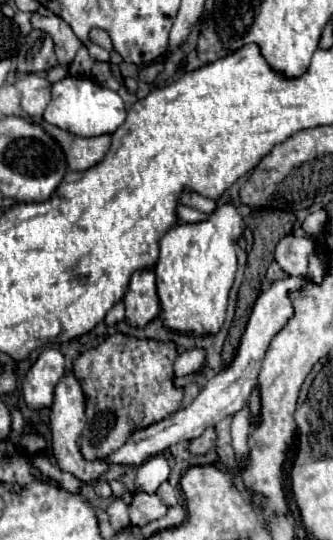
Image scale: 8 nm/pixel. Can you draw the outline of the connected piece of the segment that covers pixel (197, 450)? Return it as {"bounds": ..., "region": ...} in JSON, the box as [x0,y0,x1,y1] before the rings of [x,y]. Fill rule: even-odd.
{"bounds":[191,429,215,455],"region":[[[209,429],[209,431],[205,431],[205,435],[201,435],[199,439],[195,439],[195,441],[191,443],[191,453],[193,453],[193,455],[203,455],[203,453],[207,453],[213,445],[215,445],[215,429]]]}

